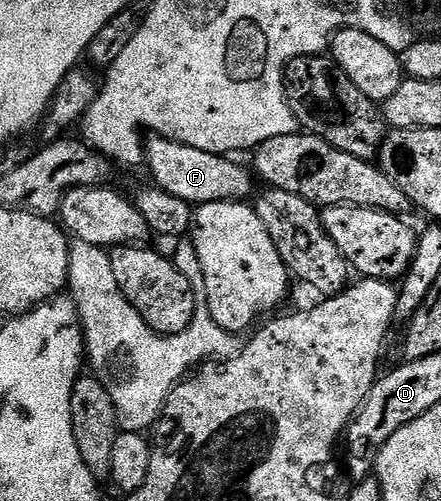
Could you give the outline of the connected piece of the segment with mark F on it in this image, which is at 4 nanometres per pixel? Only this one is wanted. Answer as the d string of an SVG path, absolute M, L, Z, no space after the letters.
M153 136L145 146L145 162L149 165L149 174L153 177L152 185L156 189L167 192L179 200L199 207L212 202L238 202L249 193L252 195L255 178L248 169L233 162L232 157L203 152L199 148L184 146L178 142L170 142L167 138Z

